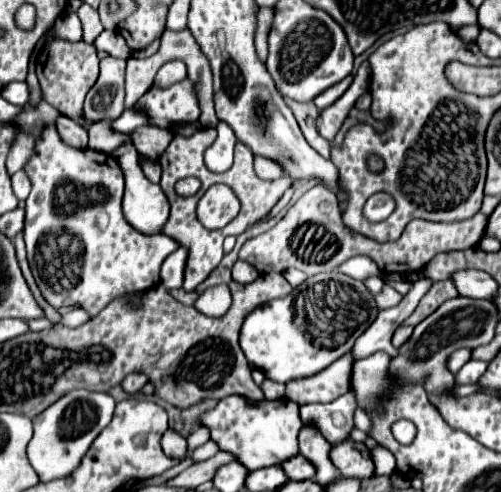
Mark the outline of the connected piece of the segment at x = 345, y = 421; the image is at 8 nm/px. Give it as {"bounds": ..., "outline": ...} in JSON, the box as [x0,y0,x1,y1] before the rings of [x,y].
{"bounds":[300,387,356,445],"outline":[[[350,387],[348,393],[338,397],[332,403],[326,405],[302,405],[300,407],[300,417],[304,423],[318,423],[318,429],[322,435],[332,443],[338,445],[350,437],[350,431],[354,429],[354,411],[356,411],[356,395],[354,389]]]}

